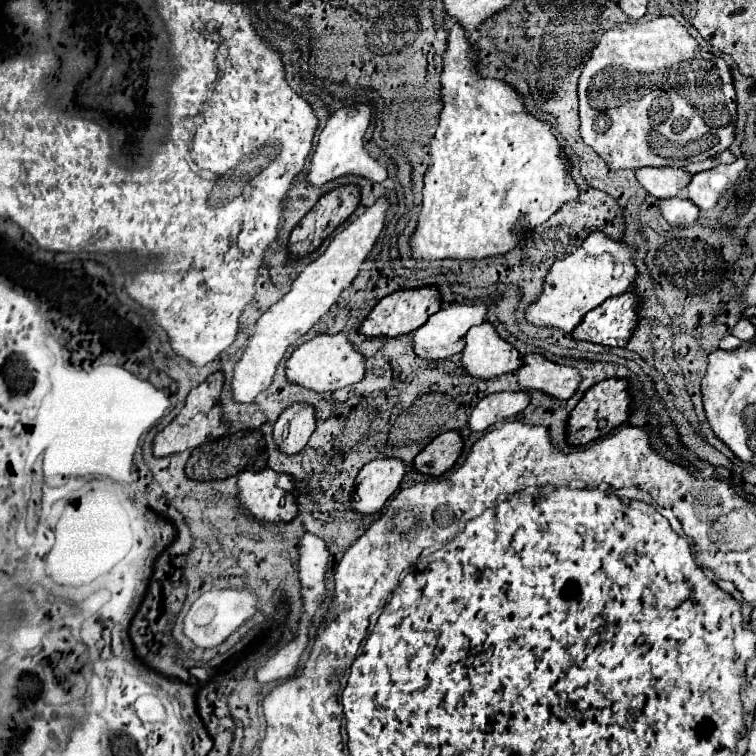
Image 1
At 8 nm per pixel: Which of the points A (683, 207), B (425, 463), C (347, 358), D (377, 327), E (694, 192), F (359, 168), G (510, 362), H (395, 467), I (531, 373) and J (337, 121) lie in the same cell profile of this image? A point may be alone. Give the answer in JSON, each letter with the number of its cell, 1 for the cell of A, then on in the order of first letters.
{"A":1,"B":2,"C":3,"D":4,"E":5,"F":6,"G":7,"H":8,"I":9,"J":6}

